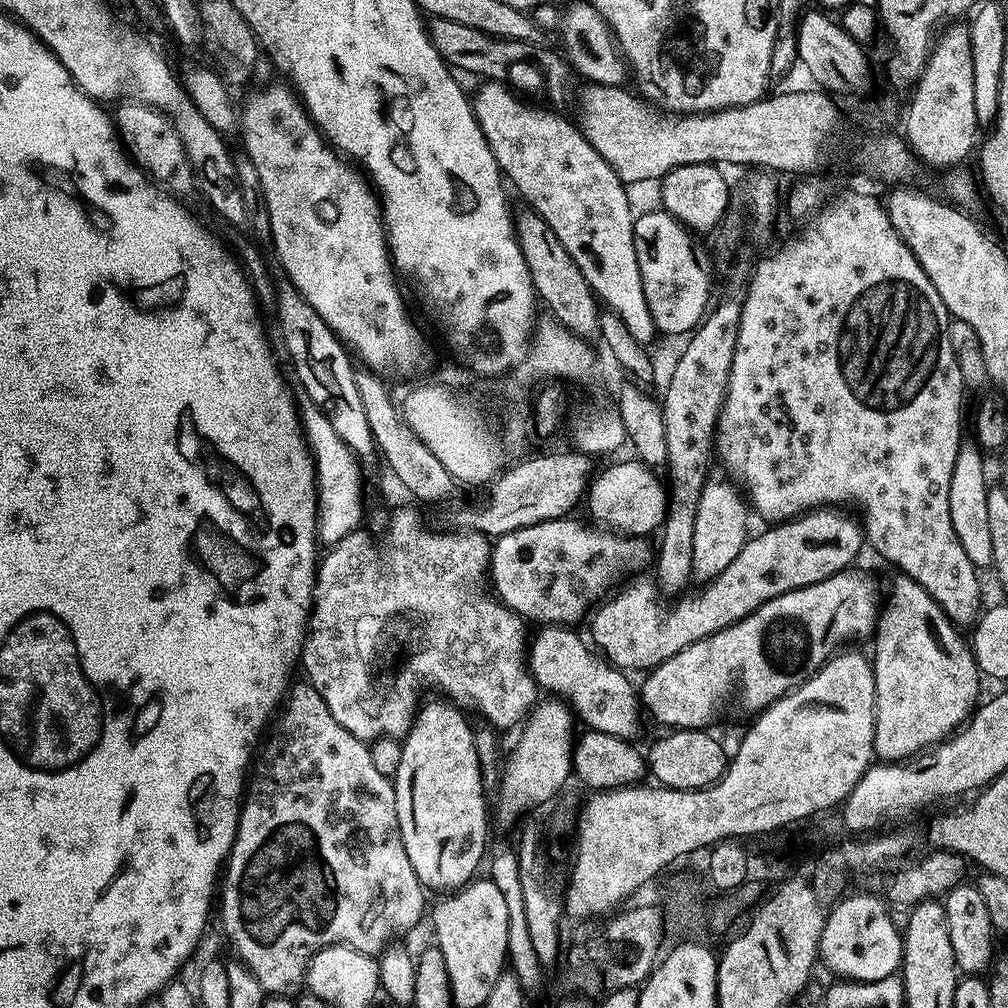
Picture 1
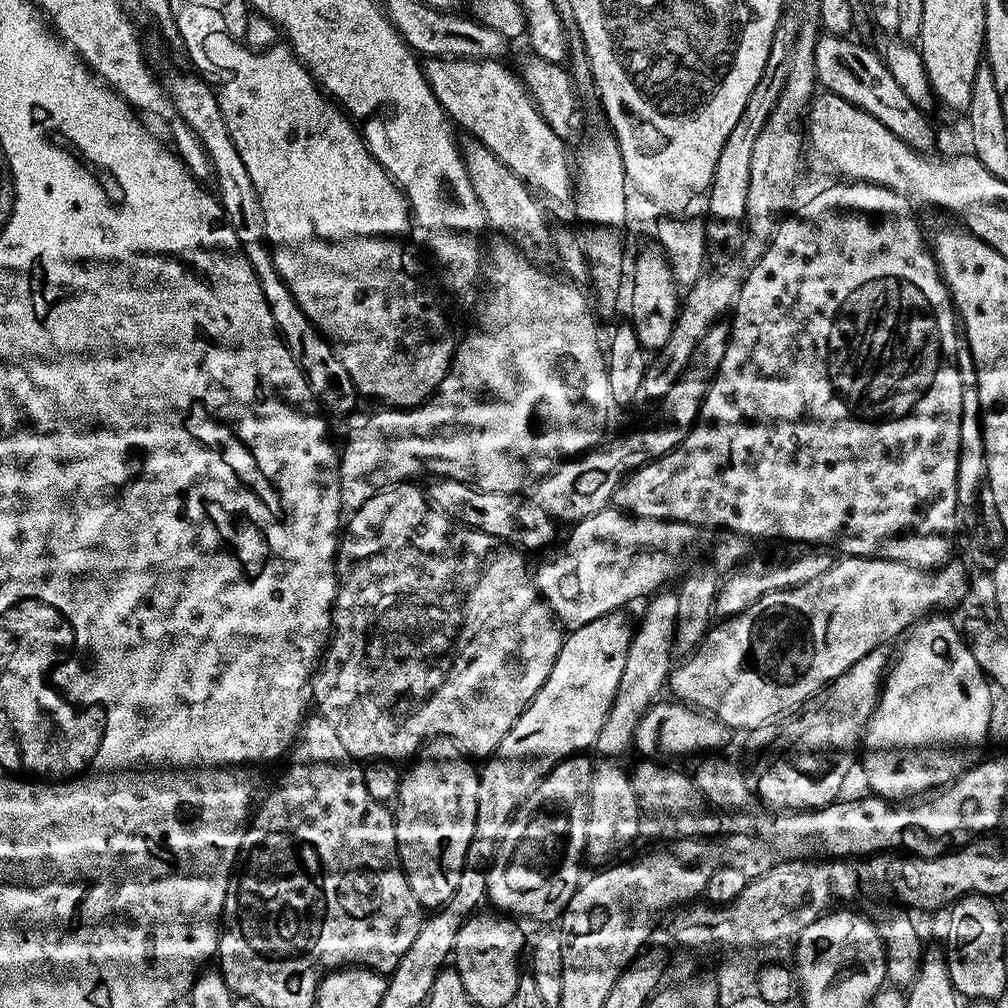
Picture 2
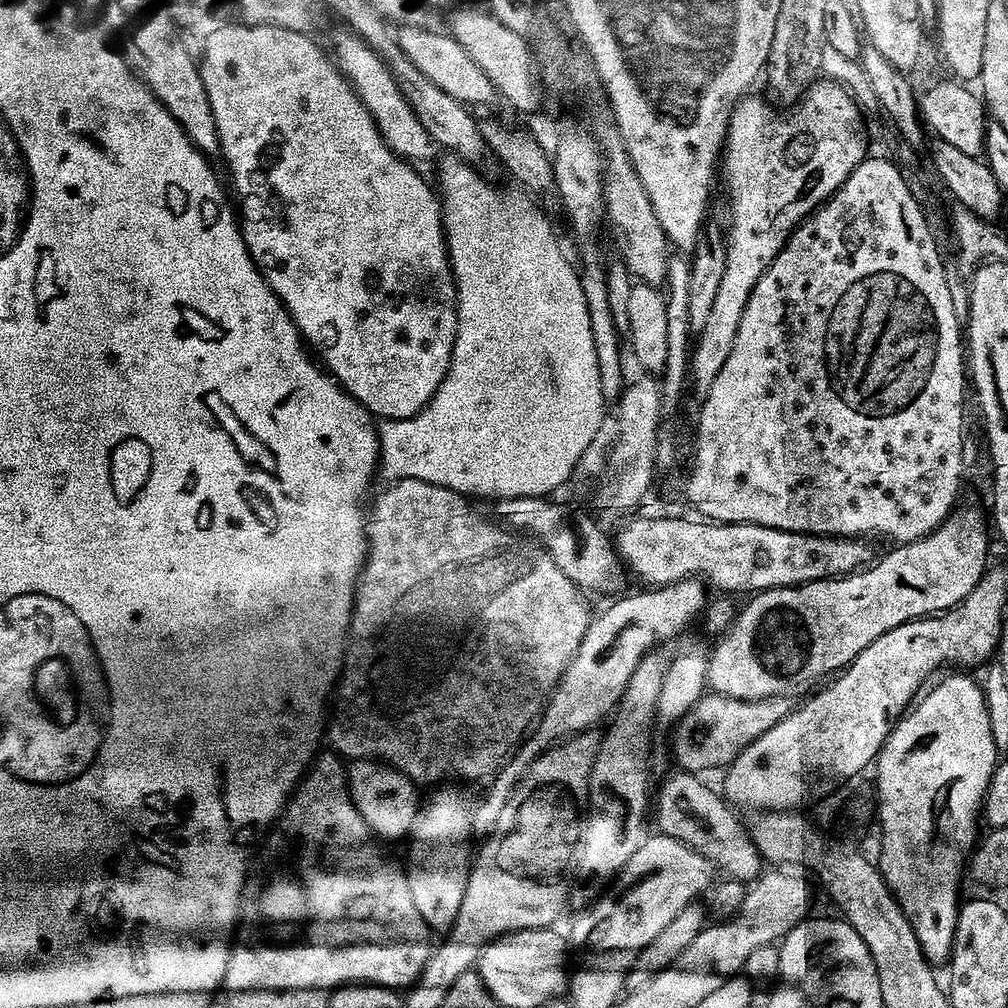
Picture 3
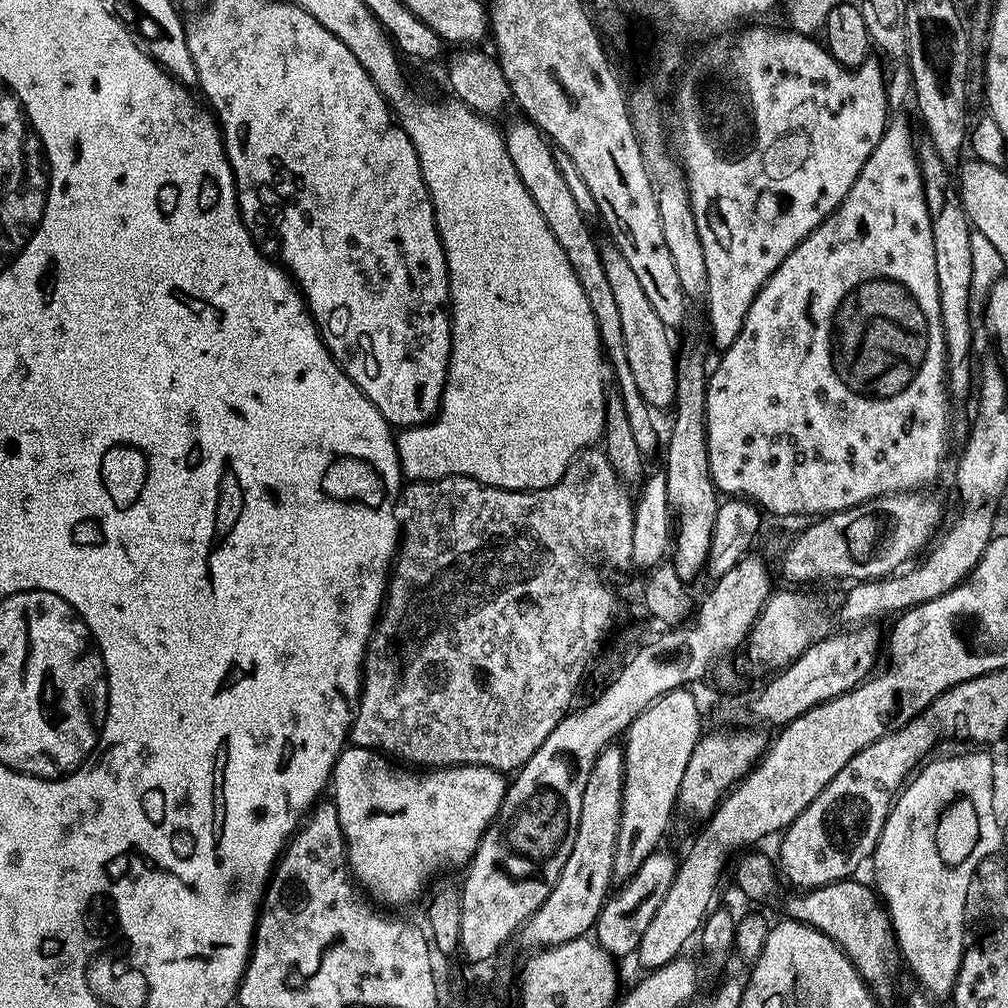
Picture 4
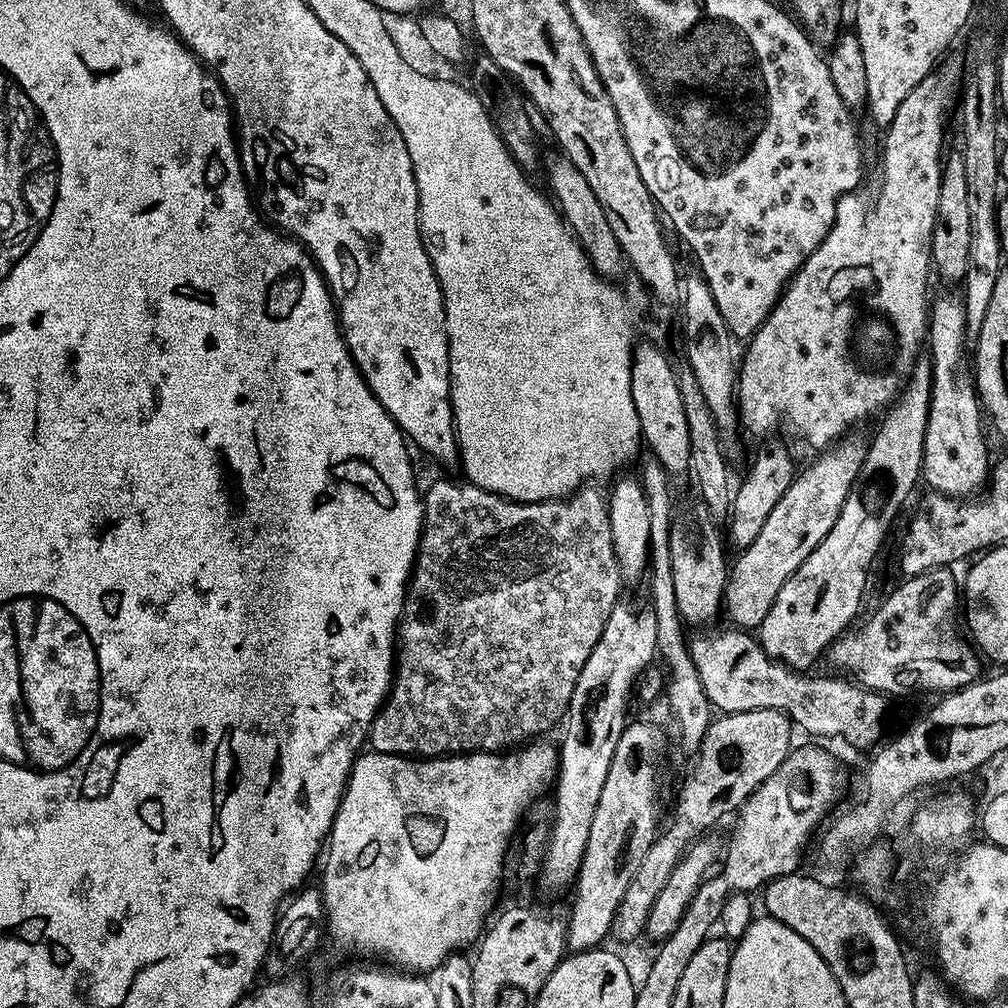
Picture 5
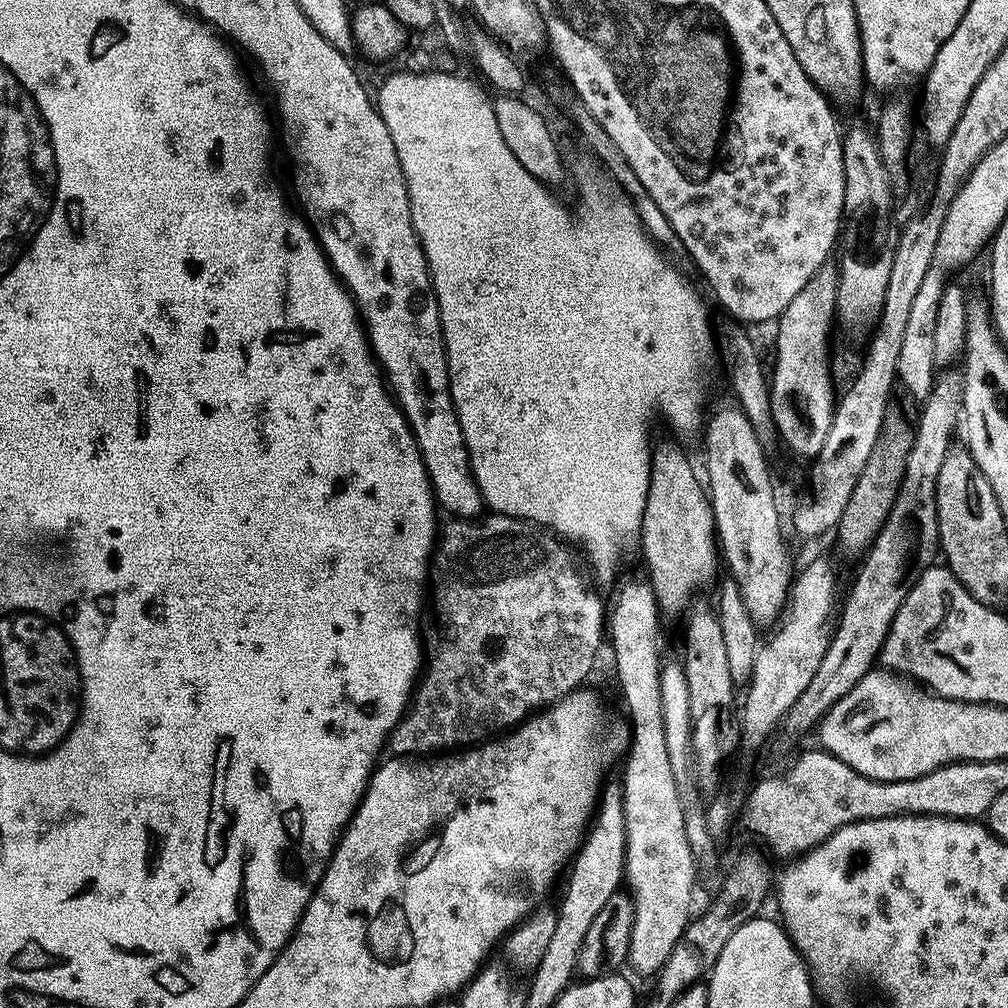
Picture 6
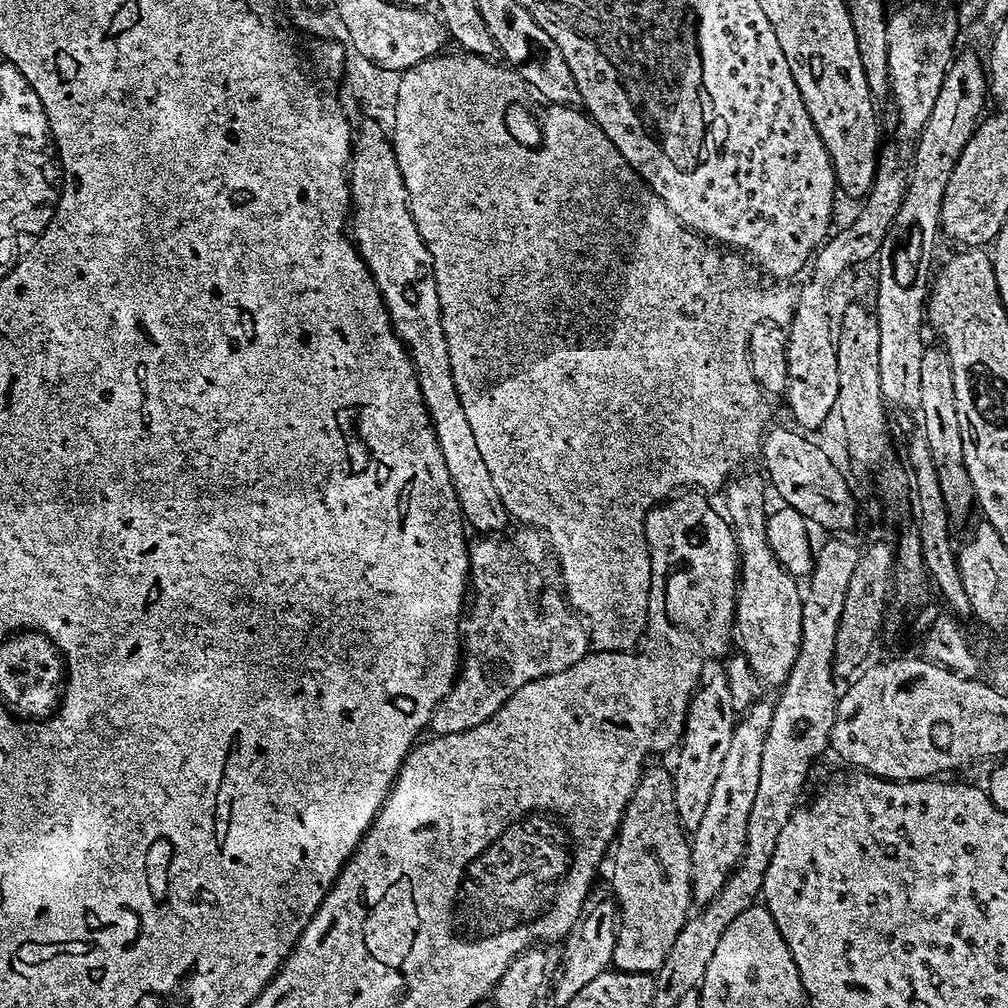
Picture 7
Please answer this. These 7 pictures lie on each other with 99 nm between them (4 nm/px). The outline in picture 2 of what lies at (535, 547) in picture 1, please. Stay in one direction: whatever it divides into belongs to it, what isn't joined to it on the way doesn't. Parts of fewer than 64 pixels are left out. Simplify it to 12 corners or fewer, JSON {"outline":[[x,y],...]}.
{"outline":[[609,506],[534,579],[571,630],[661,591],[687,520]]}

